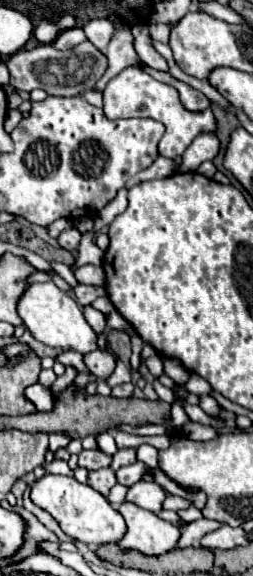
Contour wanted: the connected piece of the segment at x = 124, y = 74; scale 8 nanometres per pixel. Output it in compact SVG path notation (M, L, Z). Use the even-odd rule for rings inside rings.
M127 67L123 69L119 75L115 75L105 91L103 91L103 101L105 101L105 115L109 119L131 119L131 117L147 117L147 119L155 119L161 121L165 125L165 135L161 139L161 147L159 147L159 155L163 157L179 157L183 155L183 151L191 145L191 141L201 133L201 131L215 131L215 117L211 113L211 109L205 109L201 113L191 113L187 111L181 101L179 101L179 93L175 87L161 83L157 79L153 79L151 75L147 75L143 69L139 67Z

